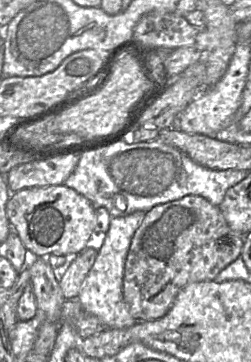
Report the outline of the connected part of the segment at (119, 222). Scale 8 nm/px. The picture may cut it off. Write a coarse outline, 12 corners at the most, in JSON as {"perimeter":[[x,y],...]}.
{"perimeter":[[144,211],[111,218],[78,300],[107,329],[137,321],[123,298]]}

